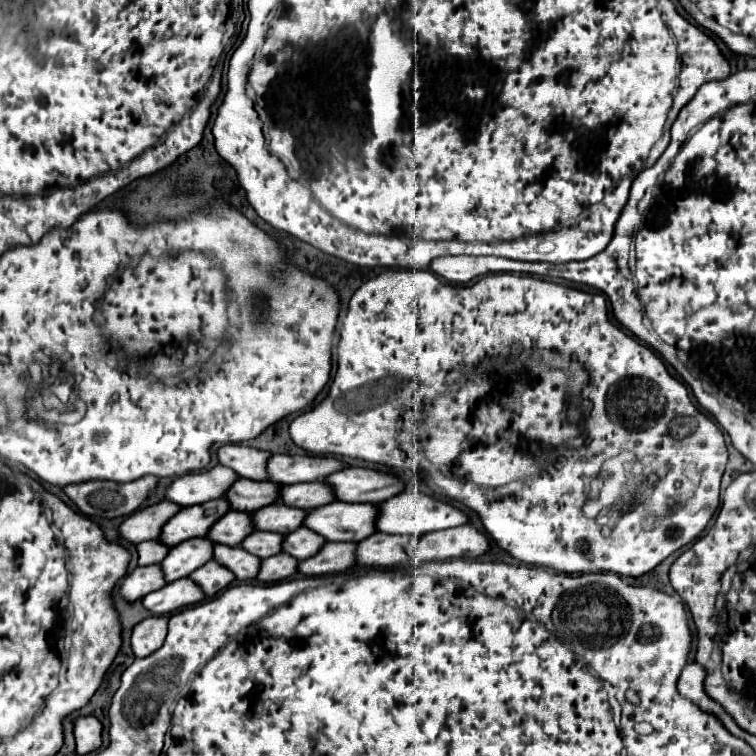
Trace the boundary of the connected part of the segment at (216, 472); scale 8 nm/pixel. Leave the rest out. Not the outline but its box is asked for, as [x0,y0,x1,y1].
[163,465,237,507]

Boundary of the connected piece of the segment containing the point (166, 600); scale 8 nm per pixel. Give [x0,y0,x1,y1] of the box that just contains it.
[141,579,205,615]

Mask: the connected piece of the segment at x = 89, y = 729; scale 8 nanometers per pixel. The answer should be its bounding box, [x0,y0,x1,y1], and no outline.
[73,715,101,755]

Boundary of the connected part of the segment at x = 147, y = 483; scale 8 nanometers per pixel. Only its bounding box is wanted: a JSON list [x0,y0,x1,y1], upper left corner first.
[63,475,157,517]

